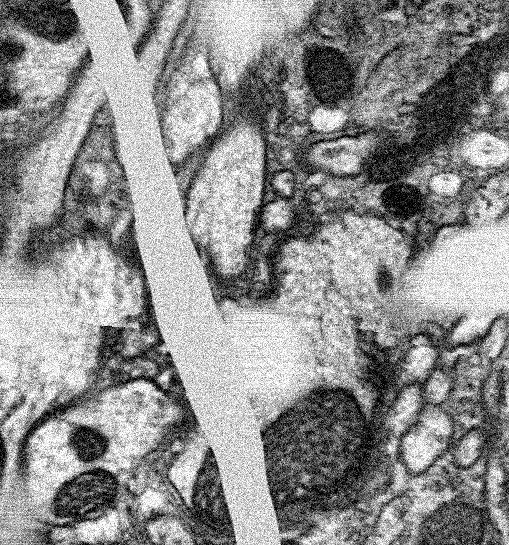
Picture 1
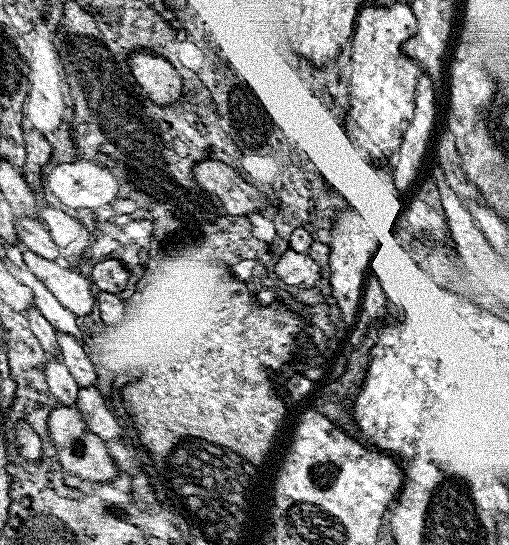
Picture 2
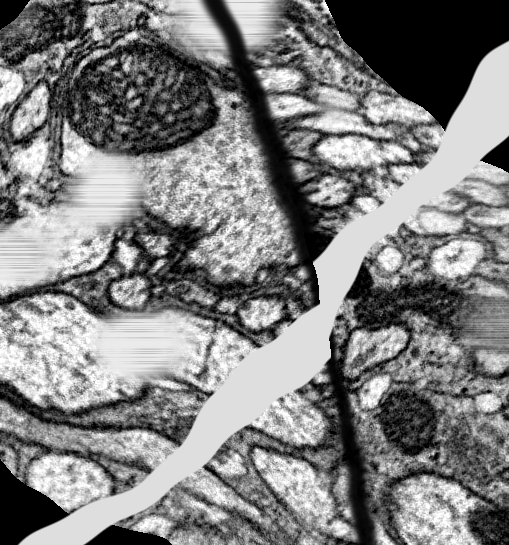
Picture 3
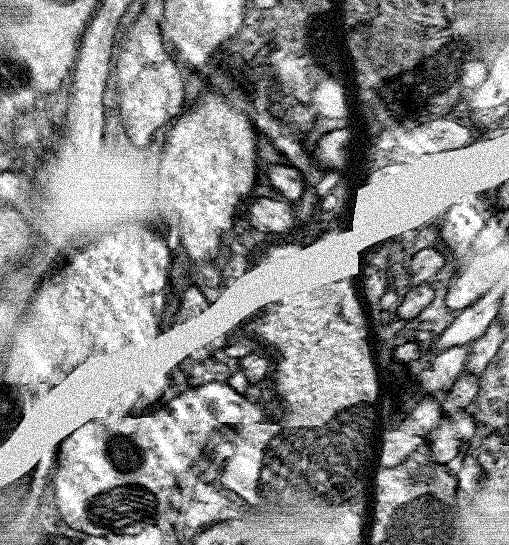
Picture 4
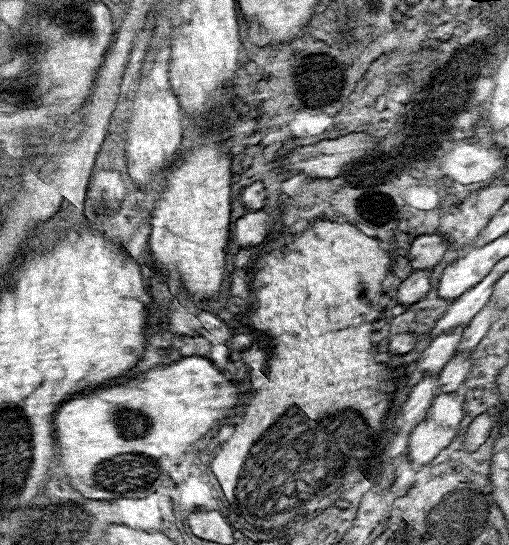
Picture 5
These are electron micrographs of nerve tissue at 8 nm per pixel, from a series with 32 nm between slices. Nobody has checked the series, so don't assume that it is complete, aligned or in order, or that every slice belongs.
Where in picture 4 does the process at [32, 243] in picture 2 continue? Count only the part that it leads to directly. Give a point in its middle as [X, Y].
[492, 234]

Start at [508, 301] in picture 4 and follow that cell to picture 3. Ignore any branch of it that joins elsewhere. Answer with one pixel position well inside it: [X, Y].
[376, 108]

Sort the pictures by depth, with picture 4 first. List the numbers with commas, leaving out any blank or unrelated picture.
4, 1, 5, 3, 2

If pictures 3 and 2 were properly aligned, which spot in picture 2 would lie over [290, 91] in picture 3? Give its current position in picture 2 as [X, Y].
[67, 371]

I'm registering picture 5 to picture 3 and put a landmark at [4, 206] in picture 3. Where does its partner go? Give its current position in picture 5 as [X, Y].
[155, 473]

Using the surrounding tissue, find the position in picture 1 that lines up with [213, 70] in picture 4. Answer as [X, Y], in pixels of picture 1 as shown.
[243, 90]

